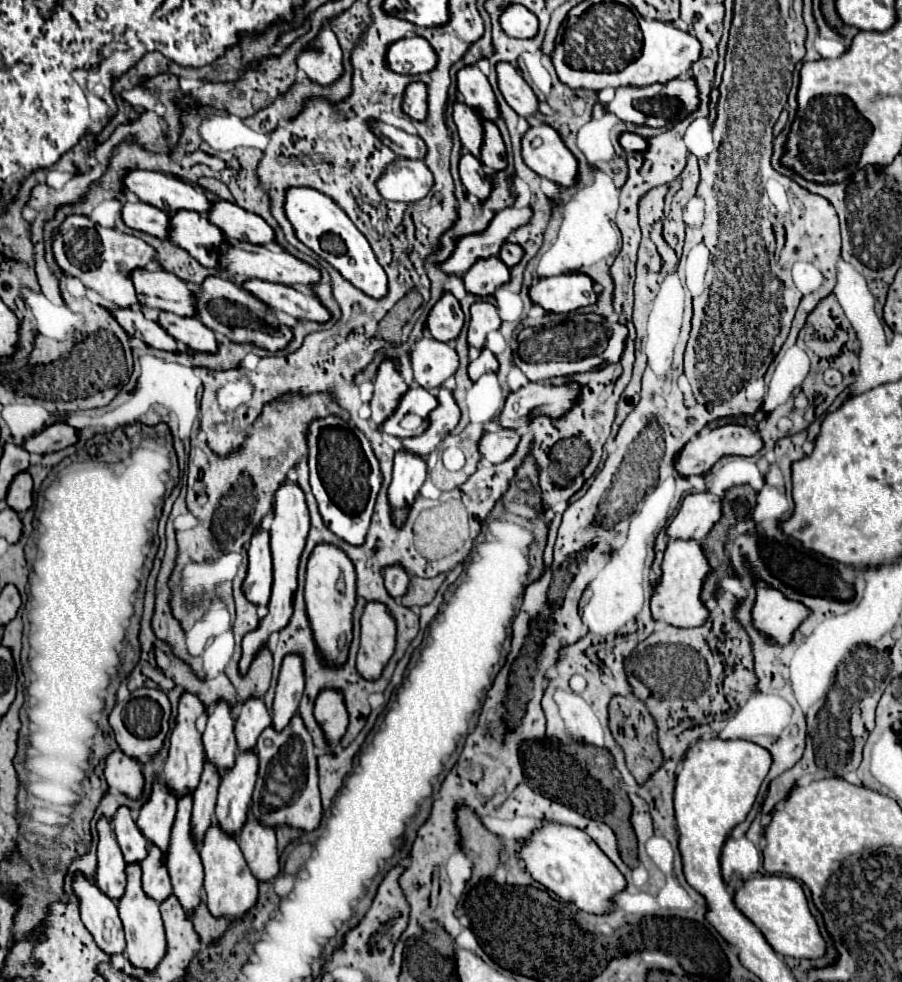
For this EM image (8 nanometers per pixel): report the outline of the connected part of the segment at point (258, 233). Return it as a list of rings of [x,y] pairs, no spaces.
[[[226,200],[214,202],[214,214],[208,214],[210,222],[214,222],[230,240],[248,242],[256,246],[268,246],[276,242],[274,230],[260,216],[246,212],[244,208],[230,204]]]

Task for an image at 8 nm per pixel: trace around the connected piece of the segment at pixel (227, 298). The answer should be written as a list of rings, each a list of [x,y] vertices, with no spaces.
[[[210,276],[202,284],[202,290],[198,292],[198,316],[206,326],[210,326],[210,330],[228,338],[230,342],[238,342],[238,344],[250,342],[270,352],[284,350],[294,338],[292,330],[280,324],[278,318],[270,314],[270,308],[262,300],[258,300],[248,290],[244,290],[240,284],[222,280],[218,276]]]

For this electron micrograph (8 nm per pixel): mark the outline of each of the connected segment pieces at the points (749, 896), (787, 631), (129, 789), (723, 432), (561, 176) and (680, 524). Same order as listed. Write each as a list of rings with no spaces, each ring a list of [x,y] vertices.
[[[762,876],[762,878],[746,880],[744,888],[740,888],[736,892],[734,902],[762,930],[762,934],[766,936],[766,940],[770,942],[770,946],[778,954],[792,956],[792,958],[806,958],[806,960],[814,960],[814,958],[820,958],[820,956],[826,954],[826,940],[822,938],[822,932],[818,928],[818,922],[816,922],[814,914],[810,912],[804,888],[794,878],[788,878],[788,876]]]
[[[764,582],[756,584],[758,596],[754,606],[754,626],[758,630],[766,630],[770,640],[778,638],[778,642],[790,642],[790,634],[798,628],[798,622],[806,618],[806,606],[800,602],[790,602],[782,596],[782,592],[768,588]]]
[[[116,750],[108,756],[104,776],[108,780],[110,790],[120,792],[132,800],[138,800],[144,792],[142,764],[138,760],[126,758],[126,754],[122,754],[120,750]]]
[[[728,424],[716,430],[704,428],[700,434],[696,434],[680,452],[678,460],[676,460],[676,470],[684,476],[694,476],[694,474],[704,474],[708,470],[712,470],[712,466],[722,458],[722,456],[754,456],[756,452],[760,452],[764,448],[764,440],[760,438],[758,432],[748,430],[744,426],[738,424]]]
[[[548,124],[530,126],[522,136],[522,158],[538,176],[564,188],[574,186],[578,180],[578,160],[566,148],[560,134]]]
[[[710,492],[704,494],[688,494],[682,500],[678,514],[668,526],[668,538],[698,538],[712,530],[712,526],[722,518],[722,496],[714,496]]]

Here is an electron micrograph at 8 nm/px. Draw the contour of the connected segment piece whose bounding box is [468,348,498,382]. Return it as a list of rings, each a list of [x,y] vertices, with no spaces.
[[[484,348],[480,352],[480,356],[470,362],[468,374],[470,374],[470,380],[476,382],[482,374],[488,374],[488,372],[498,372],[498,360],[496,360],[496,356],[488,348]]]

